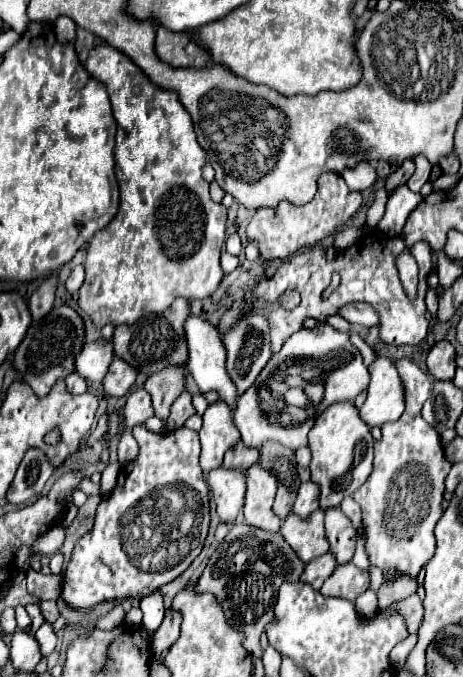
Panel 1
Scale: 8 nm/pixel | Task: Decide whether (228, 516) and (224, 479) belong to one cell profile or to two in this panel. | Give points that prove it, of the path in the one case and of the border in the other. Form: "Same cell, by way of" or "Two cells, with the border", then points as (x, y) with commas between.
Same cell, by way of (225, 490)

